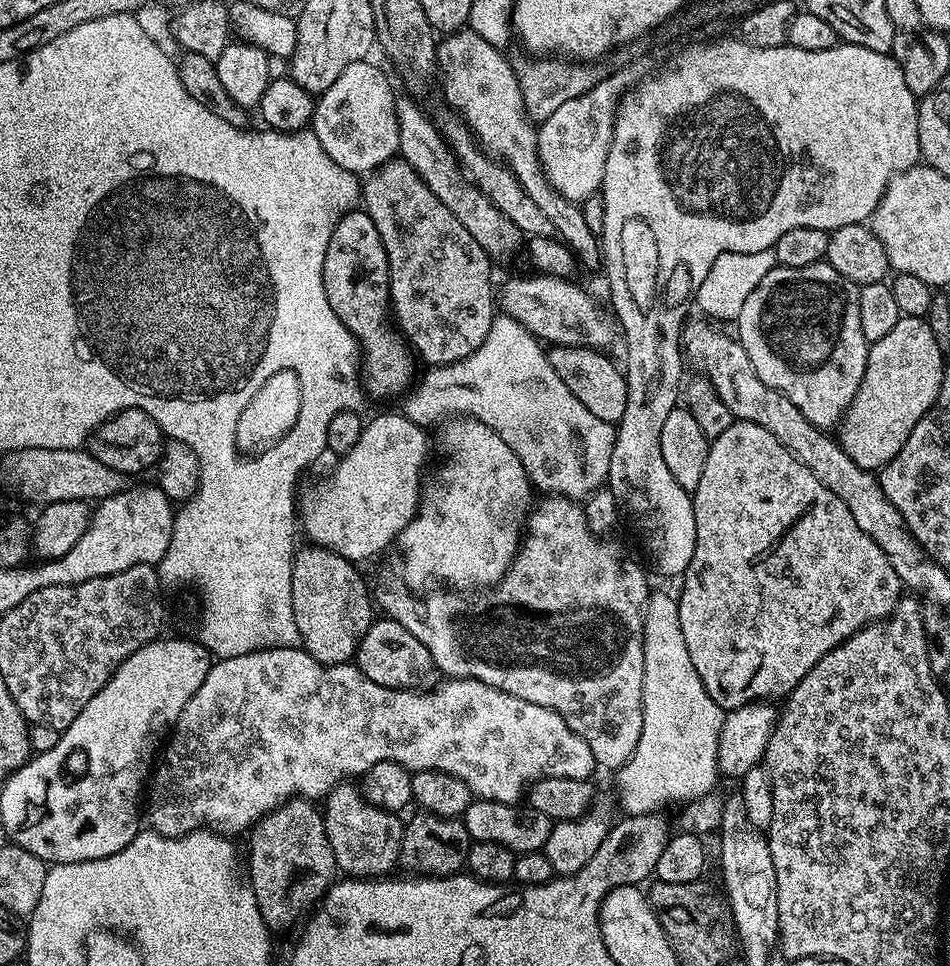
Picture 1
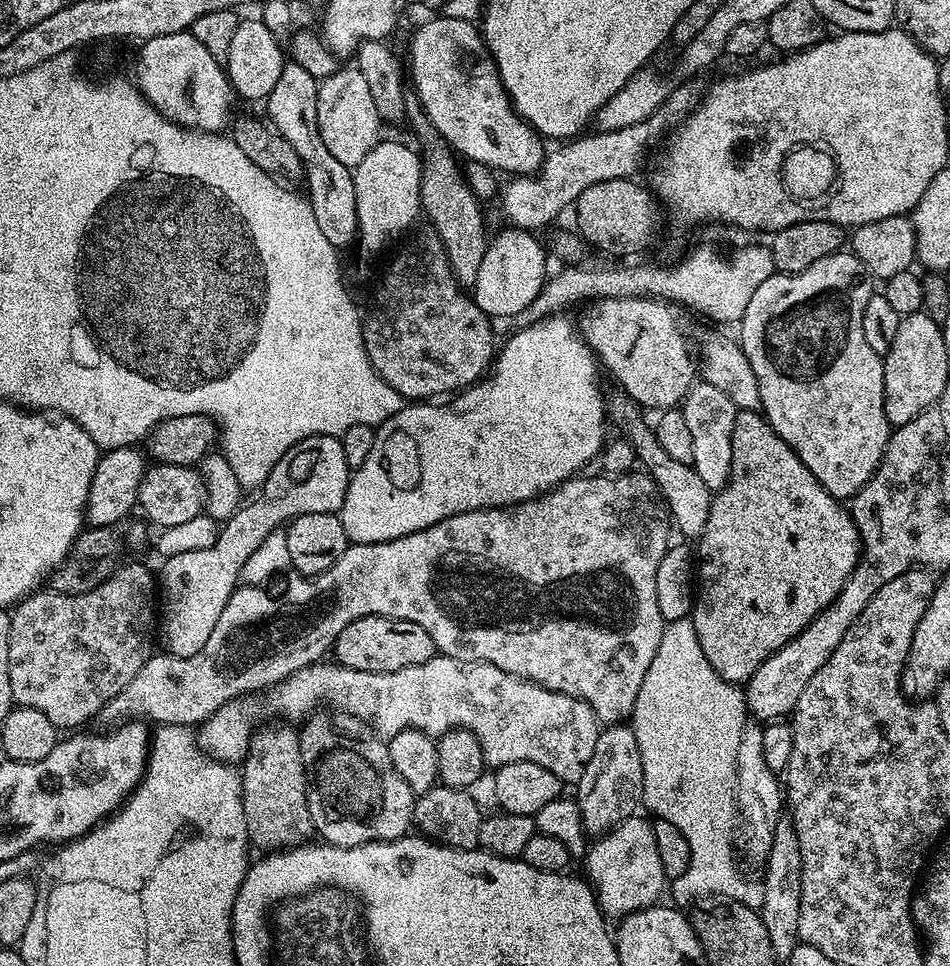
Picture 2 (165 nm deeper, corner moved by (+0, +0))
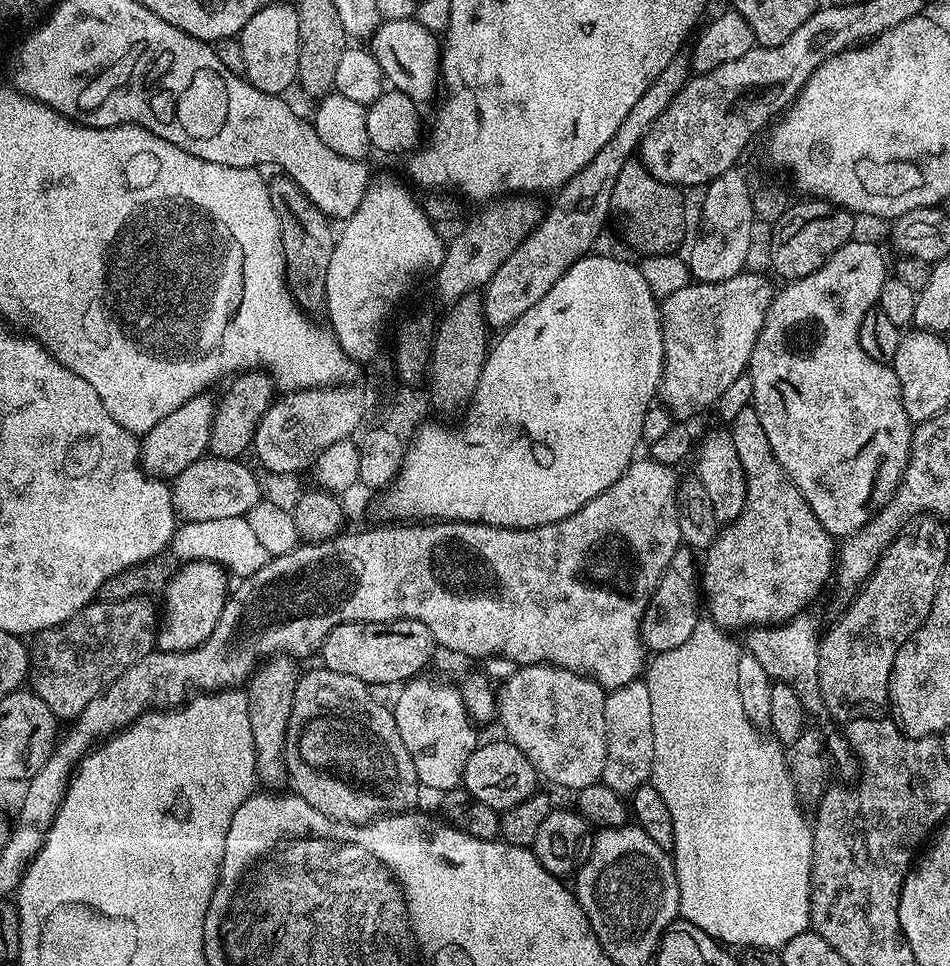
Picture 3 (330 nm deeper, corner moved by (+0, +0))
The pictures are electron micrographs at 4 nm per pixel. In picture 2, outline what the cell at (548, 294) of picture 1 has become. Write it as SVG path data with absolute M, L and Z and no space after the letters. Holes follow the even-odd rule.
M610 296L600 298L591 305L588 316L584 316L578 320L578 331L583 336L585 343L596 354L596 359L599 363L608 370L609 374L620 383L619 391L623 395L628 396L633 402L639 404L641 409L649 410L648 408L656 408L655 410L672 410L683 401L684 397L689 392L693 391L695 380L698 380L698 364L692 361L692 348L688 345L688 340L684 337L684 328L680 325L680 320L676 317L677 309L671 303L661 302L656 298L633 298L631 296Z

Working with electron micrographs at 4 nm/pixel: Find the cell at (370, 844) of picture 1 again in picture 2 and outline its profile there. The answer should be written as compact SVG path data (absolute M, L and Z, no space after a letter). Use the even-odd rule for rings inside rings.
M321 710L303 721L299 734L304 772L308 775L310 818L315 835L323 843L353 848L409 835L417 795L394 770L387 743L368 725L349 712Z

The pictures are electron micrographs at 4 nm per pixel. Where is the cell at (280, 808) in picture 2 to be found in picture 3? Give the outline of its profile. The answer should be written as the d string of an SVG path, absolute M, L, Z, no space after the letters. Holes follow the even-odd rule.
M276 654L271 658L265 659L263 663L259 665L253 671L250 679L246 684L246 695L248 698L248 713L250 714L250 734L254 734L254 754L256 755L256 779L261 785L264 786L276 786L272 784L285 783L288 780L288 767L284 761L284 747L286 746L286 726L288 725L288 718L290 716L290 706L294 702L294 690L296 689L296 681L298 679L298 671L296 672L297 661L293 657L287 654Z

